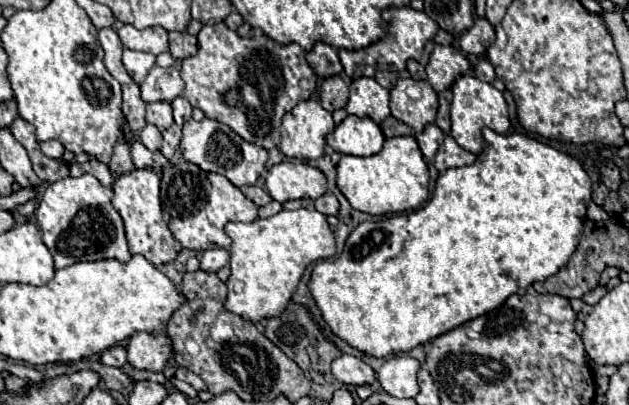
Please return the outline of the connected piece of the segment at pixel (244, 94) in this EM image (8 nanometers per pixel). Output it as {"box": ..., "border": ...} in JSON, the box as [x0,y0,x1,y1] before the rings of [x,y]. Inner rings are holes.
{"box":[181,23,317,149],"border":[[[225,23],[203,25],[197,39],[199,39],[197,55],[181,61],[181,77],[185,81],[183,97],[193,107],[201,109],[205,117],[229,125],[245,141],[255,143],[263,149],[273,149],[281,141],[279,125],[283,115],[291,111],[297,103],[311,99],[317,89],[317,77],[305,61],[305,51],[297,43],[281,45],[263,35],[261,31],[257,31],[251,39],[239,37],[237,31],[231,31]]]}

